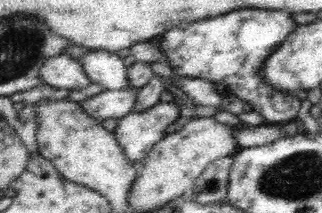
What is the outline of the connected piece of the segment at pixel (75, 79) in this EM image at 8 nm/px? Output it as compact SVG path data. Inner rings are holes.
M67 57L47 58L38 71L38 79L41 83L51 85L57 89L81 89L91 85L89 76L85 74L82 64L77 59Z

